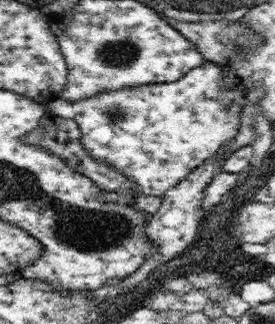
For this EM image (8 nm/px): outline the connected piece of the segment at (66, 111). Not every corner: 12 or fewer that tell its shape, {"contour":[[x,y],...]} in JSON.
{"contour":[[203,61],[176,82],[47,110],[162,198],[240,131],[245,93]]}

